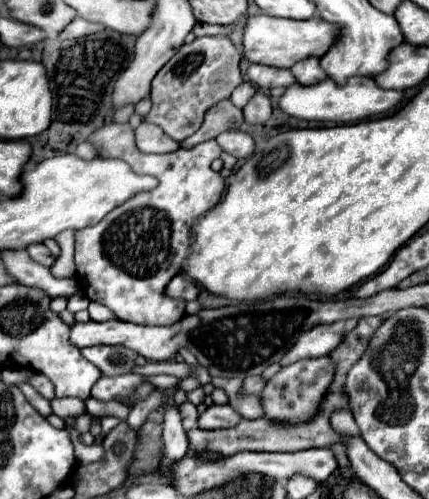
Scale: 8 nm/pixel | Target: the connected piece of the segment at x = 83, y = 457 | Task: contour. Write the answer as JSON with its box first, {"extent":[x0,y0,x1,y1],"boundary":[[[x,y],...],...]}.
{"extent":[63,417,105,465],"boundary":[[[65,417],[63,421],[65,421],[65,429],[67,429],[67,433],[69,433],[69,437],[71,437],[73,445],[75,445],[75,457],[77,457],[77,461],[79,461],[81,465],[95,463],[97,459],[103,459],[103,453],[105,453],[103,445],[91,445],[91,447],[89,447],[89,445],[85,445],[85,443],[81,441],[81,433],[73,427],[75,417]]]}

